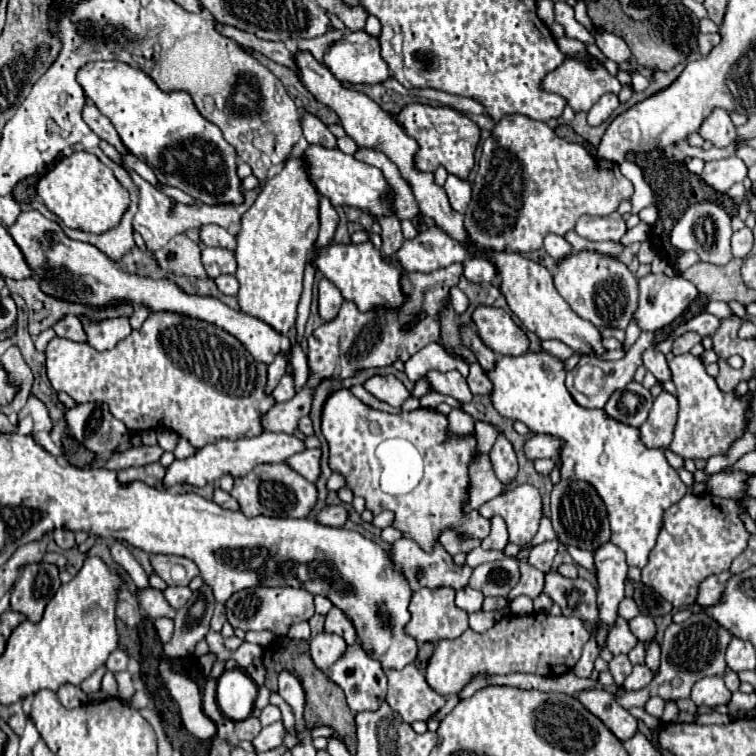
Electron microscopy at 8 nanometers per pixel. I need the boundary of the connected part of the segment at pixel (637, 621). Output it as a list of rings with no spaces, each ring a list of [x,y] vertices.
[[[637,616],[637,618],[633,618],[631,622],[629,622],[629,628],[631,628],[631,632],[641,640],[641,642],[649,642],[651,638],[655,638],[655,634],[657,634],[657,628],[655,628],[655,622],[653,622],[653,618],[649,618],[649,616]]]

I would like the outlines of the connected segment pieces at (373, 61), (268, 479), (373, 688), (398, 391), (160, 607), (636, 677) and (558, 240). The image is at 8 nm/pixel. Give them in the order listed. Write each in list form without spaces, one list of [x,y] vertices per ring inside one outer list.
[[[365,30],[343,34],[343,38],[325,52],[325,66],[337,80],[351,84],[381,84],[389,78],[389,68],[379,54],[379,38],[367,34]]]
[[[259,464],[245,476],[235,478],[231,496],[239,502],[245,516],[275,516],[275,518],[307,518],[317,504],[317,488],[305,480],[289,464]]]
[[[359,642],[355,646],[349,646],[345,656],[335,662],[329,678],[343,688],[353,714],[365,710],[375,712],[385,702],[385,672],[377,660],[365,654]]]
[[[373,376],[371,380],[365,382],[365,388],[379,400],[401,408],[401,404],[409,398],[409,390],[399,382],[395,376]]]
[[[147,588],[147,590],[137,590],[137,600],[141,604],[141,610],[145,610],[145,614],[149,618],[175,618],[175,610],[167,604],[163,592],[155,590],[155,588]]]
[[[643,664],[643,666],[633,666],[633,672],[625,678],[623,688],[625,690],[641,690],[653,680],[653,672]]]
[[[549,234],[545,238],[545,250],[551,258],[555,260],[561,260],[565,256],[569,256],[573,252],[573,246],[563,238],[563,236],[557,236],[557,234]]]

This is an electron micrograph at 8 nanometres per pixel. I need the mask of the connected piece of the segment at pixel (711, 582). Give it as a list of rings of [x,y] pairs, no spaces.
[[[721,572],[721,574],[709,576],[707,580],[703,580],[703,584],[699,584],[695,604],[699,604],[699,606],[717,604],[721,600],[721,596],[723,596],[723,588],[725,588],[725,582],[729,580],[729,576],[731,576],[731,572]]]

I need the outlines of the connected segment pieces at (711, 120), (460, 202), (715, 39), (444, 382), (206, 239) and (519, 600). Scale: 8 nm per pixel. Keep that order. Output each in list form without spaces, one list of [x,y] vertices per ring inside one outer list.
[[[715,108],[701,124],[699,128],[699,136],[709,140],[713,146],[717,148],[725,148],[735,140],[735,126],[729,118],[729,114],[721,108]]]
[[[449,174],[447,182],[445,182],[445,190],[451,202],[451,208],[457,212],[463,212],[471,200],[471,182],[463,180],[459,176]]]
[[[699,34],[697,36],[697,42],[699,42],[699,54],[701,56],[707,56],[711,52],[713,46],[717,46],[721,40],[719,34]]]
[[[449,370],[449,372],[429,372],[427,374],[431,386],[439,394],[447,394],[457,398],[459,402],[471,402],[473,394],[465,382],[465,378],[459,374],[459,370]]]
[[[209,224],[209,226],[201,226],[199,230],[199,238],[203,240],[205,246],[221,246],[221,248],[235,248],[235,236],[231,236],[225,228]]]
[[[517,596],[511,602],[511,614],[515,616],[529,616],[533,612],[533,600],[529,596]]]

